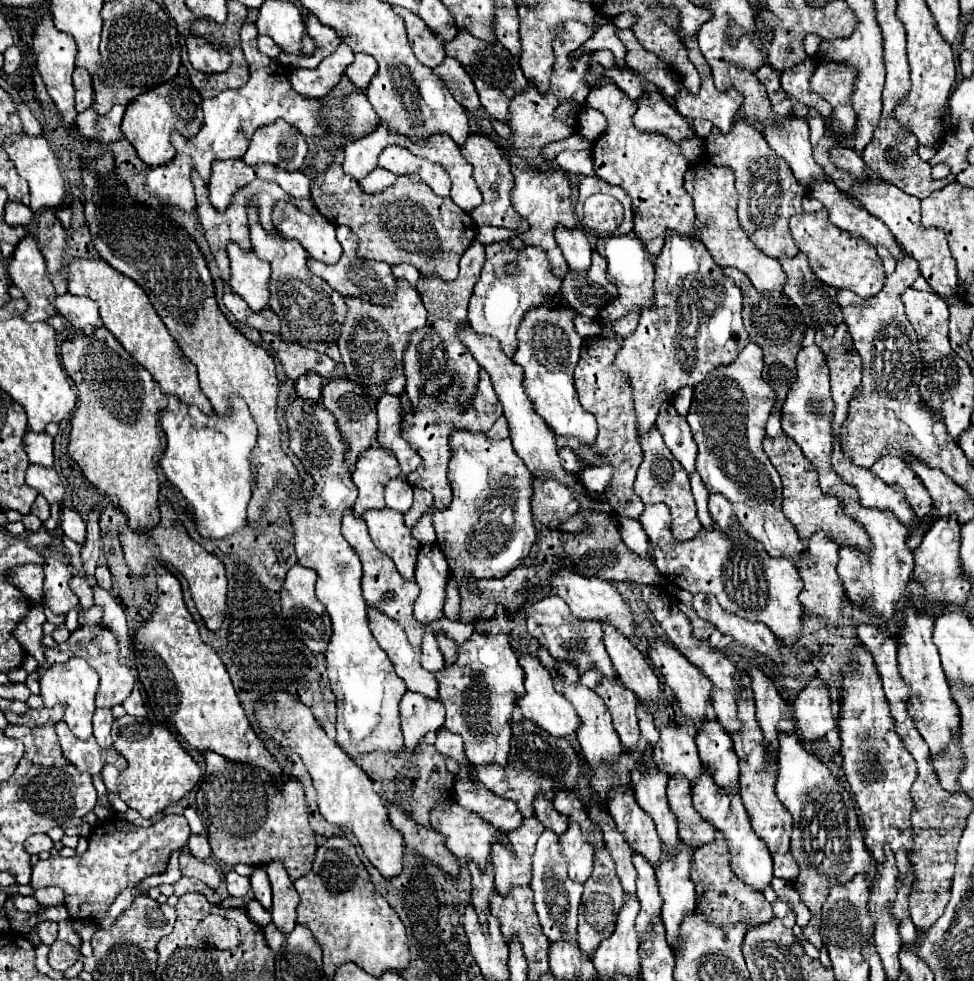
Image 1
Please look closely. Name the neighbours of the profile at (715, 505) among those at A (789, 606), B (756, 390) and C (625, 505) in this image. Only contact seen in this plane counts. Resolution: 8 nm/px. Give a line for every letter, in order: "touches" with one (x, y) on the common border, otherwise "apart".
A: touches (720, 531)
B: touches (728, 500)
C: apart

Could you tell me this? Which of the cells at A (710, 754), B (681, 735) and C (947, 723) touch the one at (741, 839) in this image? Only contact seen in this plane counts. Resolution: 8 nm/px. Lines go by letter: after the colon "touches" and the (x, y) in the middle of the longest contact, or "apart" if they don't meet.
A: touches (716, 785)
B: touches (699, 778)
C: apart

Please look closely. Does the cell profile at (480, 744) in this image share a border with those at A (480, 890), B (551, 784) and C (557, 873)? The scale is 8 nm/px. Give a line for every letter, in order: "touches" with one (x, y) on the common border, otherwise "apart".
A: apart
B: touches (508, 751)
C: apart

